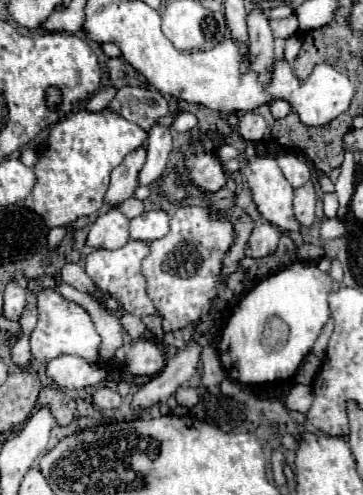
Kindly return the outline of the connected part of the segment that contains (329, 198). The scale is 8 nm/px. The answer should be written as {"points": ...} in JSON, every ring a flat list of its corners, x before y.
{"points":[[334,192,325,193,322,203,324,215,326,215,328,219,334,219,336,217,336,211,338,211,336,194]]}

